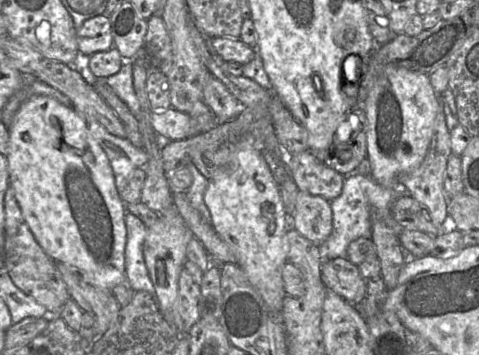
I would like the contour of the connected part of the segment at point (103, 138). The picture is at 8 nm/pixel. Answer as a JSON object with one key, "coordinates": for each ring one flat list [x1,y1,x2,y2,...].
{"coordinates":[[96,121,88,122,92,137,105,152,113,170,115,185,122,199,130,174,148,162,144,149,135,147,127,138,120,138,109,133,103,125]]}

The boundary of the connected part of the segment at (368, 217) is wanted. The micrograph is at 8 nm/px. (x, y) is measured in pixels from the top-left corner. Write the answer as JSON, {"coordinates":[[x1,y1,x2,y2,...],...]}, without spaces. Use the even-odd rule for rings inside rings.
{"coordinates":[[352,173,344,175,341,194,330,202,333,218,333,229,329,237,319,245,321,257,325,260,346,258,349,244,359,238,371,239,372,214,378,214,399,239,404,230,392,217,390,207,398,197,395,190,385,188,370,176]]}

